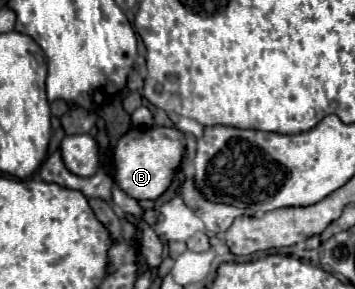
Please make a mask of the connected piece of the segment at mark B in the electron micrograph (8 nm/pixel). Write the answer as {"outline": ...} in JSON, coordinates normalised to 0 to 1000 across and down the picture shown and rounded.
{"outline":[[[375,443],[324,505],[324,637],[380,692],[442,692],[482,637],[487,595],[521,526],[521,471],[493,443]]]}

